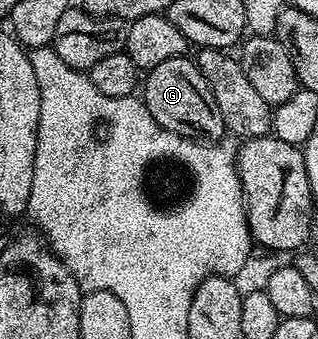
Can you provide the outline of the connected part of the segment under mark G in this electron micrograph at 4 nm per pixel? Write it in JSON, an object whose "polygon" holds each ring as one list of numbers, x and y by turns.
{"polygon":[[181,56,147,71,142,82,142,101,162,129,182,138,212,140,208,138,220,138,226,133,222,106,218,94,212,90,215,90,213,83,205,80,195,61]]}

